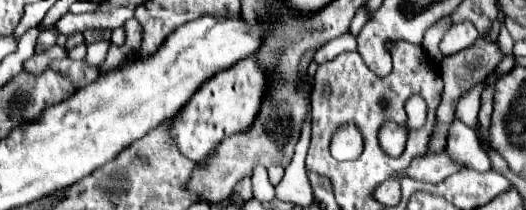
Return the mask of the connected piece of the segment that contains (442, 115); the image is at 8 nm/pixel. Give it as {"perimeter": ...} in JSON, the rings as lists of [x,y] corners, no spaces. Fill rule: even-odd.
{"perimeter":[[[477,38],[475,44],[459,54],[453,54],[453,56],[447,56],[443,58],[441,62],[441,78],[443,78],[443,96],[441,96],[441,102],[437,106],[437,112],[435,112],[435,130],[431,132],[431,138],[429,138],[429,146],[427,146],[427,154],[439,154],[445,150],[445,142],[447,142],[447,132],[449,132],[449,126],[455,118],[455,106],[457,106],[457,100],[467,92],[471,90],[475,84],[483,82],[487,78],[489,72],[495,70],[495,66],[501,62],[501,54],[497,50],[497,46],[485,38]]]}

